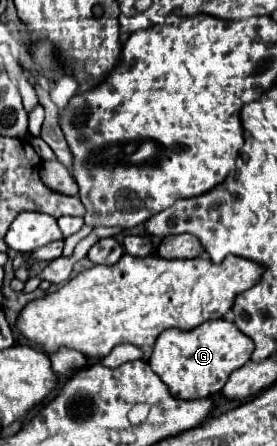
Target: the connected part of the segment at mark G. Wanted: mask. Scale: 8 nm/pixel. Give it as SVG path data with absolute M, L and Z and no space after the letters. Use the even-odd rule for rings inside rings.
M216 319L202 323L192 331L166 329L158 337L148 363L152 371L156 371L156 375L166 383L174 399L190 401L218 393L226 385L230 373L250 361L252 351L254 343L250 337L238 331L232 321Z

